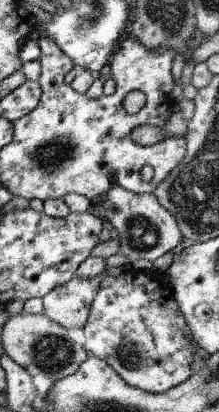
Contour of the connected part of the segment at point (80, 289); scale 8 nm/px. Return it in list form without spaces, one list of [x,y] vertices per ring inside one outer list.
[[[123,267],[110,269],[93,276],[93,278],[79,278],[73,275],[65,284],[56,286],[41,297],[44,315],[62,326],[66,331],[82,329],[87,322],[91,300],[99,290],[99,284],[105,276],[112,276],[109,271],[118,273]]]

